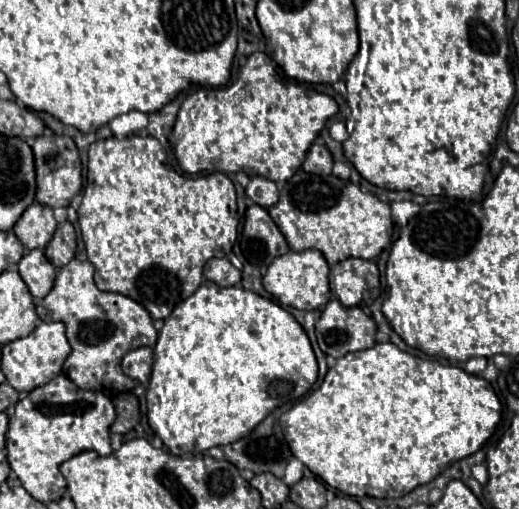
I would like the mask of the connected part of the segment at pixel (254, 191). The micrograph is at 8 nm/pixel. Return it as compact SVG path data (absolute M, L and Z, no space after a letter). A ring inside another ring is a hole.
M254 176L250 180L250 184L246 186L246 196L262 208L270 208L270 206L274 206L274 202L278 202L278 188L272 180Z

